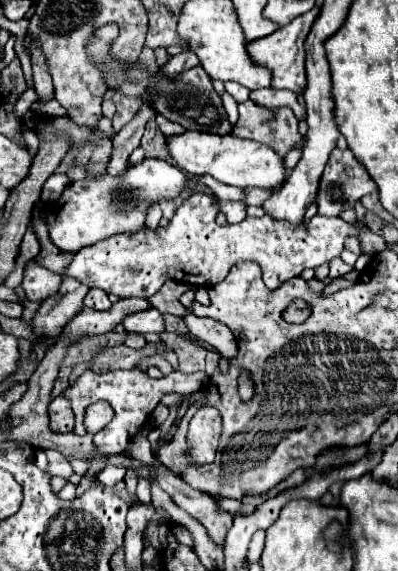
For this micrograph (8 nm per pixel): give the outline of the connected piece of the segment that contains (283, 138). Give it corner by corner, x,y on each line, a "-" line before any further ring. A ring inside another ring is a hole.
250,99
246,103
240,103
238,109
240,119
232,131
232,135
236,137
266,143
278,155
286,155
294,147
294,143
302,139
298,133
298,121
288,107
276,109
276,119
274,109
262,107

